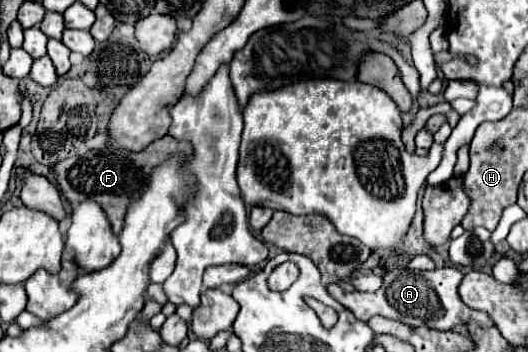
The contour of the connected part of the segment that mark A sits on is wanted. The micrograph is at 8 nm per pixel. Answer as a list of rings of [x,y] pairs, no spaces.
[[[408,268],[388,270],[382,278],[382,286],[376,292],[344,292],[338,284],[326,286],[328,294],[338,300],[342,306],[354,312],[354,316],[362,322],[368,322],[372,316],[386,316],[400,320],[408,326],[428,326],[436,330],[454,330],[476,322],[480,328],[494,326],[492,318],[486,312],[468,308],[460,296],[458,286],[462,280],[462,272],[458,268],[436,268],[430,272],[414,272]]]

